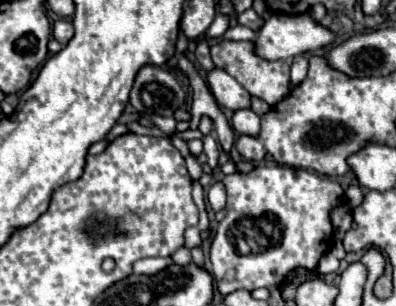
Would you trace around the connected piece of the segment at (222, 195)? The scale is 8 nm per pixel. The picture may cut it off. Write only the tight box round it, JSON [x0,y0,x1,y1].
[208,182,226,212]

